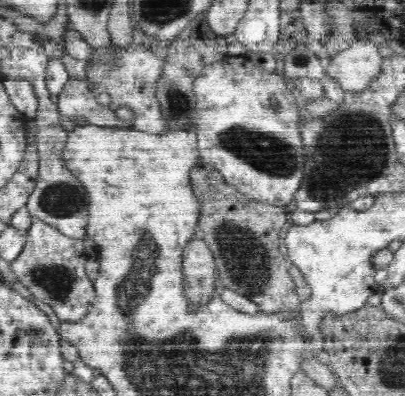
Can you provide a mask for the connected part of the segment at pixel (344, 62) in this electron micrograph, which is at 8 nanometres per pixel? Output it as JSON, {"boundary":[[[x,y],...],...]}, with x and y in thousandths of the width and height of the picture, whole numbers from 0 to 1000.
{"boundary":[[[877,104],[857,126],[835,131],[825,146],[802,159],[805,189],[825,197],[840,220],[859,232],[884,232],[914,220],[926,192],[943,179],[946,144],[933,116],[919,104]]]}

